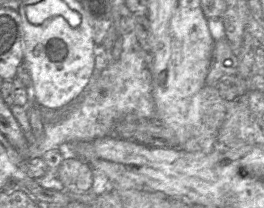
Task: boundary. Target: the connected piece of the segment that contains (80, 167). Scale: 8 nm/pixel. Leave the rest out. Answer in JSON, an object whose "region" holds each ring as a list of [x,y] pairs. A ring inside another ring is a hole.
{"region":[[[64,157],[58,168],[49,168],[37,181],[47,190],[90,192],[93,187],[92,168],[78,157]]]}

